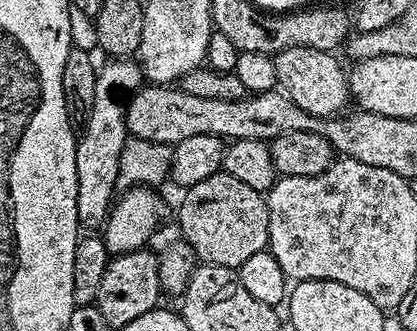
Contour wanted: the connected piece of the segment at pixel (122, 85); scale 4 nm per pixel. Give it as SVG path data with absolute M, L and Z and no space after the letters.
M128 56L113 57L105 66L99 67L94 108L88 121L83 123L84 135L81 133L76 143L76 215L81 227L103 227L109 217L109 211L118 194L122 148L130 137L125 103L119 102L116 97L119 94L127 95L129 92L139 91L140 82L144 81L144 71L140 69L139 61Z

